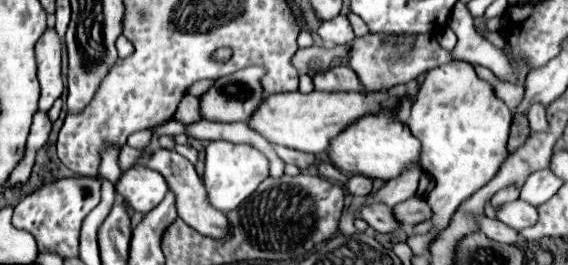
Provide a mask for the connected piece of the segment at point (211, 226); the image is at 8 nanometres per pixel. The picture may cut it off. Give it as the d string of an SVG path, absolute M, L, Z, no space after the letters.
M156 149L148 163L146 163L150 169L158 171L164 175L170 191L176 195L176 209L178 209L178 217L184 219L190 227L194 227L198 233L202 235L208 235L208 237L226 237L226 231L228 231L228 219L222 211L216 211L210 203L208 203L208 197L206 197L206 189L194 169L194 165L184 159L182 155L178 155L176 151L168 151L168 149Z

